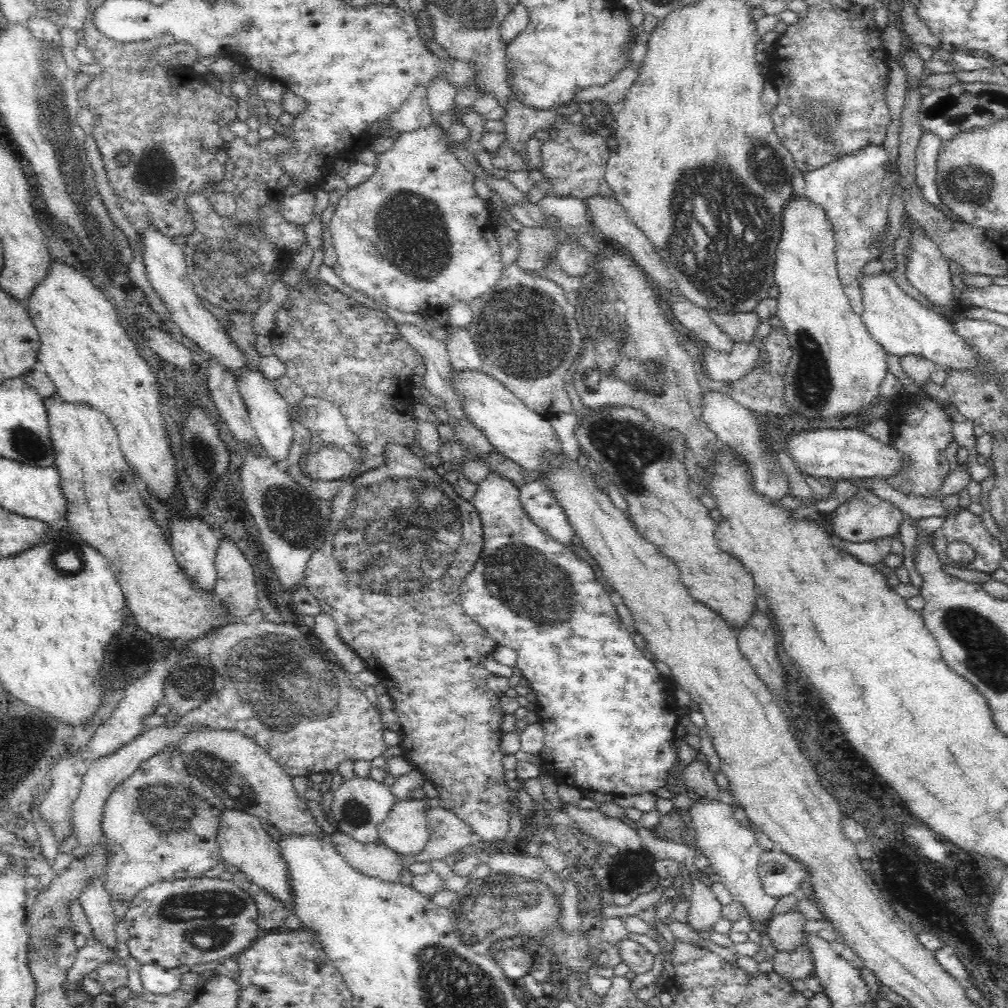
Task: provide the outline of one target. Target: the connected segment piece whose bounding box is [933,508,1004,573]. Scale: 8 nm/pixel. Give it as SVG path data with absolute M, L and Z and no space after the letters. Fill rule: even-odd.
M959 508L952 515L945 519L944 524L940 528L933 532L934 548L933 550L939 556L939 560L942 564L960 568L967 568L968 570L977 570L977 572L989 572L993 573L995 570L1001 567L1002 547L999 541L993 535L987 531L986 527L982 523L980 516L972 513L968 508ZM952 542L964 542L968 544L974 550L974 558L966 564L956 564L956 562L950 562L948 558L948 544Z

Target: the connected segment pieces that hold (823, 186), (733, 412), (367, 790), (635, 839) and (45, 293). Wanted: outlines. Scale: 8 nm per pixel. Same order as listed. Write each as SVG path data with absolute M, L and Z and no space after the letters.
M868 145L858 152L844 155L826 166L803 175L804 189L814 205L822 206L834 237L837 274L845 296L856 315L863 312L863 297L858 284L859 272L881 254L870 247L872 240L884 232L888 224L888 204L894 192L894 174L888 167L888 154L882 146Z
M704 392L702 406L704 407L703 421L710 427L710 430L724 445L732 448L748 463L753 474L753 489L757 494L775 500L791 494L787 473L778 464L777 455L772 454L769 445L764 442L764 435L756 424L752 412L743 408L731 398L727 398L724 394L719 394L719 392Z
M371 777L343 778L342 785L336 792L328 794L327 809L338 823L338 832L358 842L372 842L378 837L378 828L388 817L398 800L391 794L390 788L378 783Z
M566 803L559 812L576 823L586 835L596 838L598 842L616 846L620 854L643 850L637 832L616 818L604 817L598 810L581 809L577 804Z
M51 260L51 268L47 273L46 278L44 278L38 286L34 286L31 298L28 303L25 303L26 309L29 312L33 325L36 327L39 337L37 361L42 367L44 367L44 372L54 383L55 394L64 402L71 402L71 404L74 404L74 402L89 404L95 410L99 410L99 412L104 414L104 417L106 417L114 427L119 442L122 443L122 454L124 455L125 461L129 463L131 468L136 468L136 470L142 474L146 486L154 492L154 496L158 496L158 498L166 504L172 496L176 496L176 490L178 490L178 472L174 472L174 470L176 470L176 460L174 460L174 456L172 456L170 440L168 440L168 434L166 434L166 430L164 430L164 422L162 422L162 418L160 418L160 410L158 410L158 386L156 386L156 378L154 377L154 374L152 374L152 370L148 368L146 361L140 358L140 354L136 352L134 342L126 336L124 328L118 323L118 318L116 318L116 312L114 312L112 304L106 300L106 296L100 291L100 289L98 289L98 287L96 287L96 284L92 286L90 282L91 281L88 280L86 276L83 276L80 272L70 267L70 265Z

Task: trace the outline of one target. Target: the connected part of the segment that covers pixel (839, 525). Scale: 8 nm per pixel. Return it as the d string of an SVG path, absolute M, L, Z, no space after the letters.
M858 489L856 494L835 508L832 516L831 531L842 540L852 543L864 543L899 532L898 527L904 520L900 509L894 507L886 499L878 498L868 489Z

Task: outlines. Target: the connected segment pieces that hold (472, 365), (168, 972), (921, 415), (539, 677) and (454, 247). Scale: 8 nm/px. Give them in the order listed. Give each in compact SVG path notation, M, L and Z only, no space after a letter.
M454 330L454 332L446 333L446 336L448 342L445 346L451 360L452 370L468 369L476 372L483 370L482 359L468 331Z
M142 964L139 968L143 990L152 994L170 994L180 986L180 970L158 965Z
M924 400L912 402L906 414L894 413L887 416L886 420L892 428L891 446L905 456L905 466L898 470L898 474L886 477L887 484L904 494L930 498L951 471L950 463L944 458L946 444L954 438L950 418L934 400Z
M493 470L478 485L476 494L471 502L479 511L483 526L483 552L475 562L474 568L463 578L459 588L462 595L461 605L468 616L482 627L497 642L499 646L506 646L516 650L517 666L524 678L528 680L528 686L536 694L536 712L539 724L545 732L544 747L539 753L540 762L544 766L545 774L553 777L557 785L564 784L574 788L588 788L588 790L600 790L604 794L642 794L642 792L654 792L656 788L662 788L666 784L668 768L679 762L676 754L672 752L670 744L674 739L674 728L679 723L678 705L676 703L676 687L671 678L658 673L656 667L644 657L642 651L632 641L632 633L623 627L618 610L611 602L609 593L596 581L594 570L586 561L578 560L570 548L564 547L555 538L549 537L542 529L538 528L527 516L521 502L519 502L519 488L510 480L504 479Z
M442 73L430 80L427 101L432 126L402 133L392 150L379 153L376 172L341 198L328 225L338 256L332 270L338 278L374 303L400 312L433 316L454 304L470 306L502 278L500 244L494 235L497 226L472 187L474 176L448 151L446 139L438 131L438 119L456 104L456 90Z

